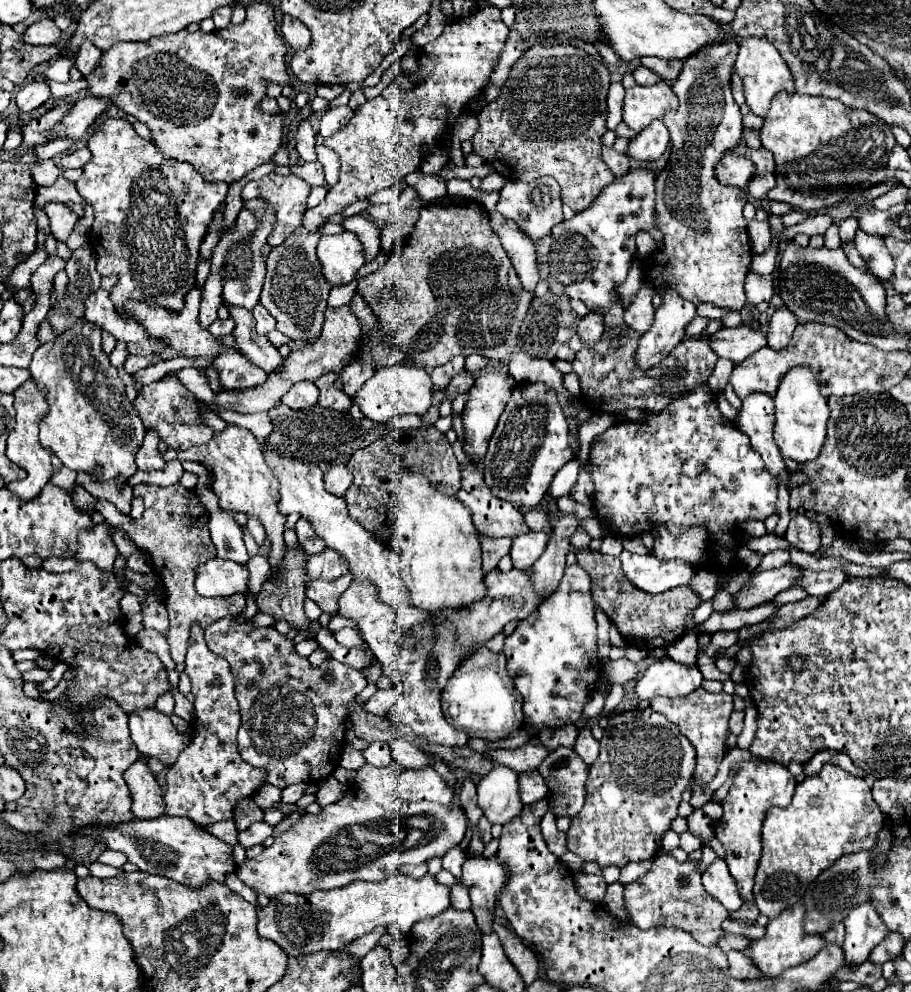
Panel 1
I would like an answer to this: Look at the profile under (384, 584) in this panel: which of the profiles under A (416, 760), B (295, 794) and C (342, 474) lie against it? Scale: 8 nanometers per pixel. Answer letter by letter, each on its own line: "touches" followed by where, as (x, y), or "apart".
A: apart
B: apart
C: touches (327, 490)

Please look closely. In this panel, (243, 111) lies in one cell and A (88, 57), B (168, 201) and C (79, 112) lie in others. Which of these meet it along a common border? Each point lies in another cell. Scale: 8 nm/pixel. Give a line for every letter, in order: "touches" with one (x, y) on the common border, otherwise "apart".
A: touches (95, 66)
B: touches (189, 163)
C: touches (106, 97)

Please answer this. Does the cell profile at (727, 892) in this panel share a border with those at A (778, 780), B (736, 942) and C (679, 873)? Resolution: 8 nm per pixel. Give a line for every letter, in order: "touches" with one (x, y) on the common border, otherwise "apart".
A: touches (734, 880)
B: apart
C: touches (713, 895)

